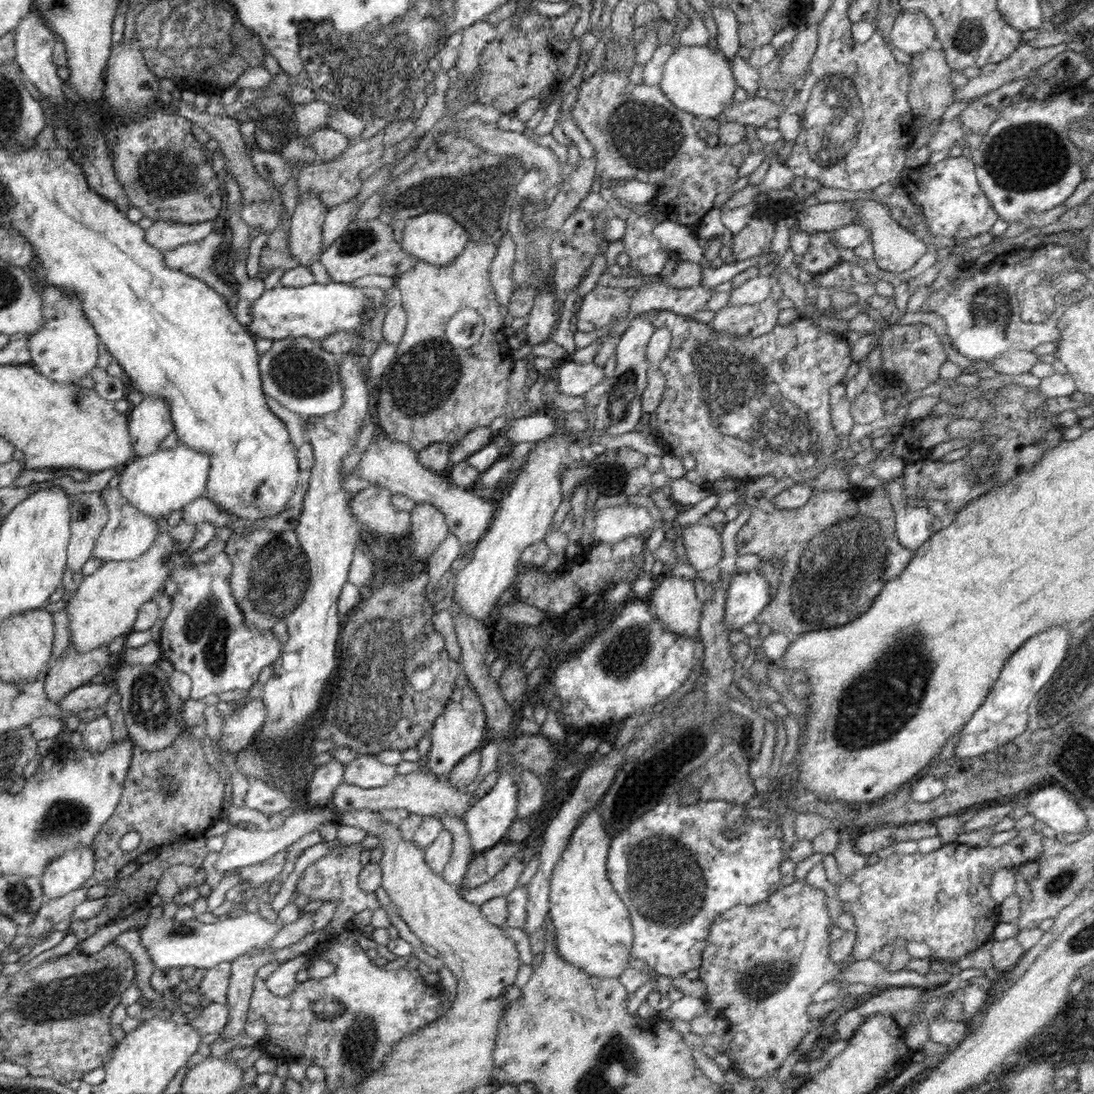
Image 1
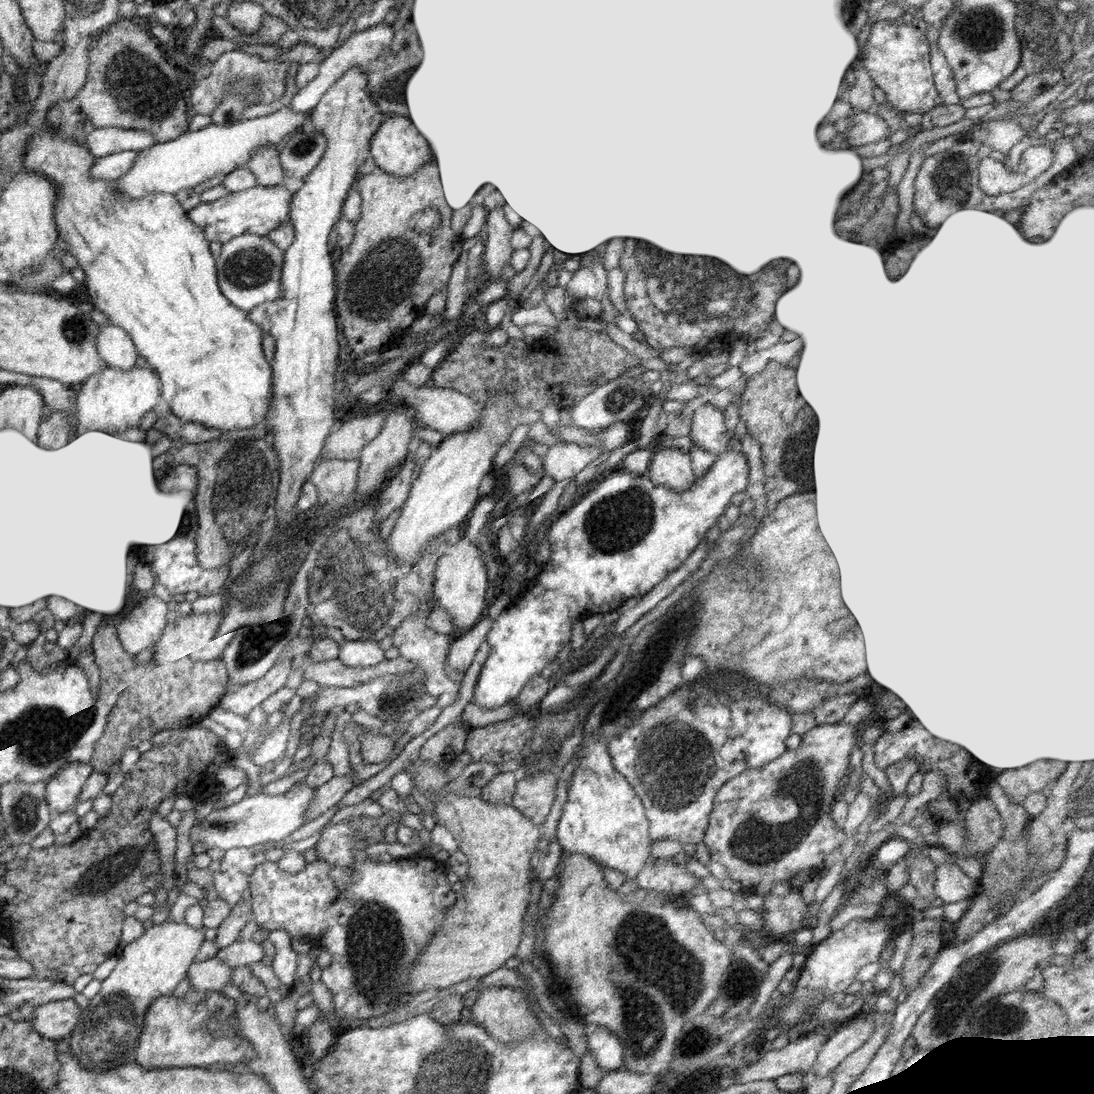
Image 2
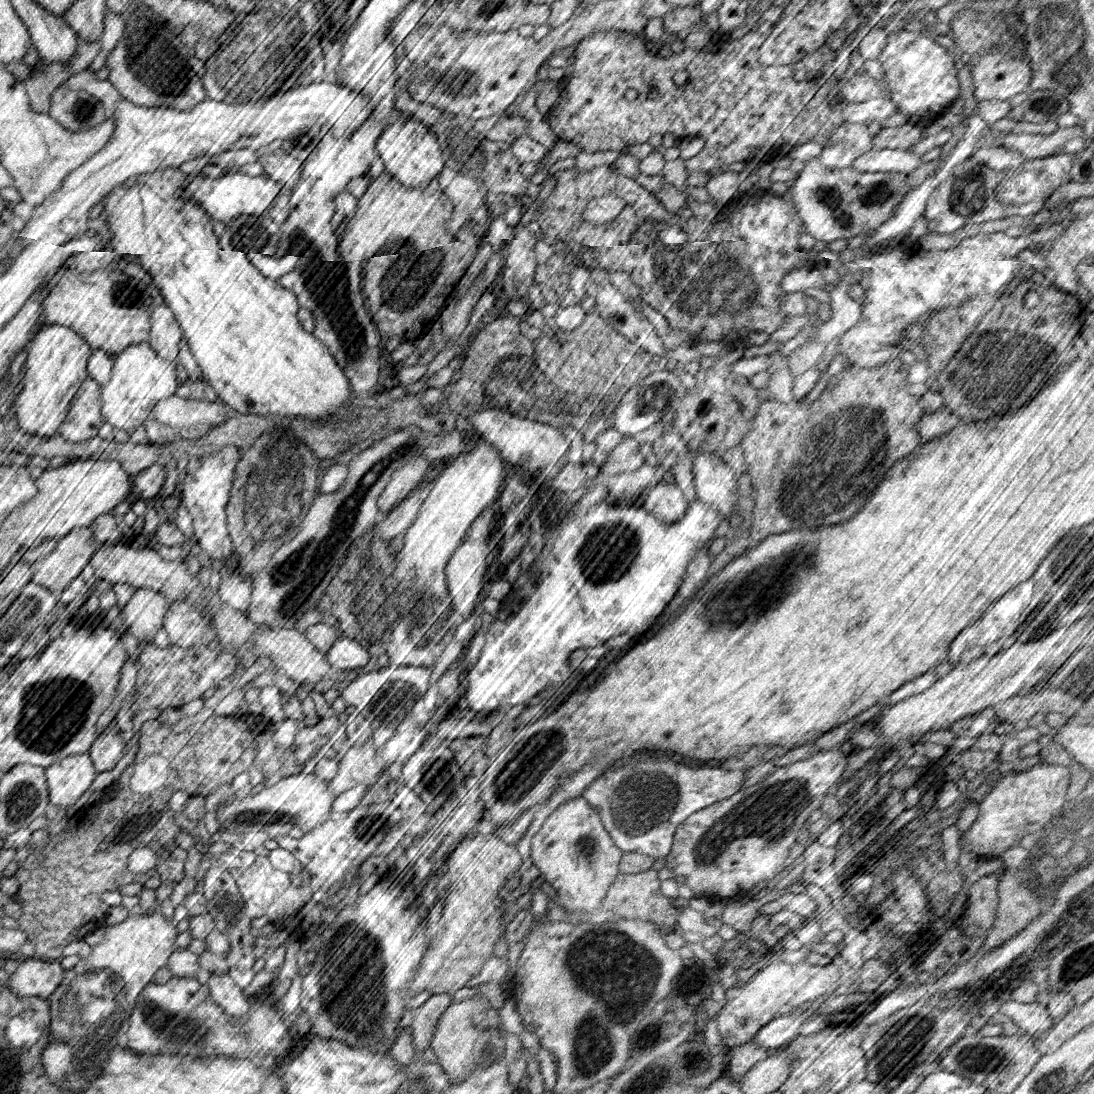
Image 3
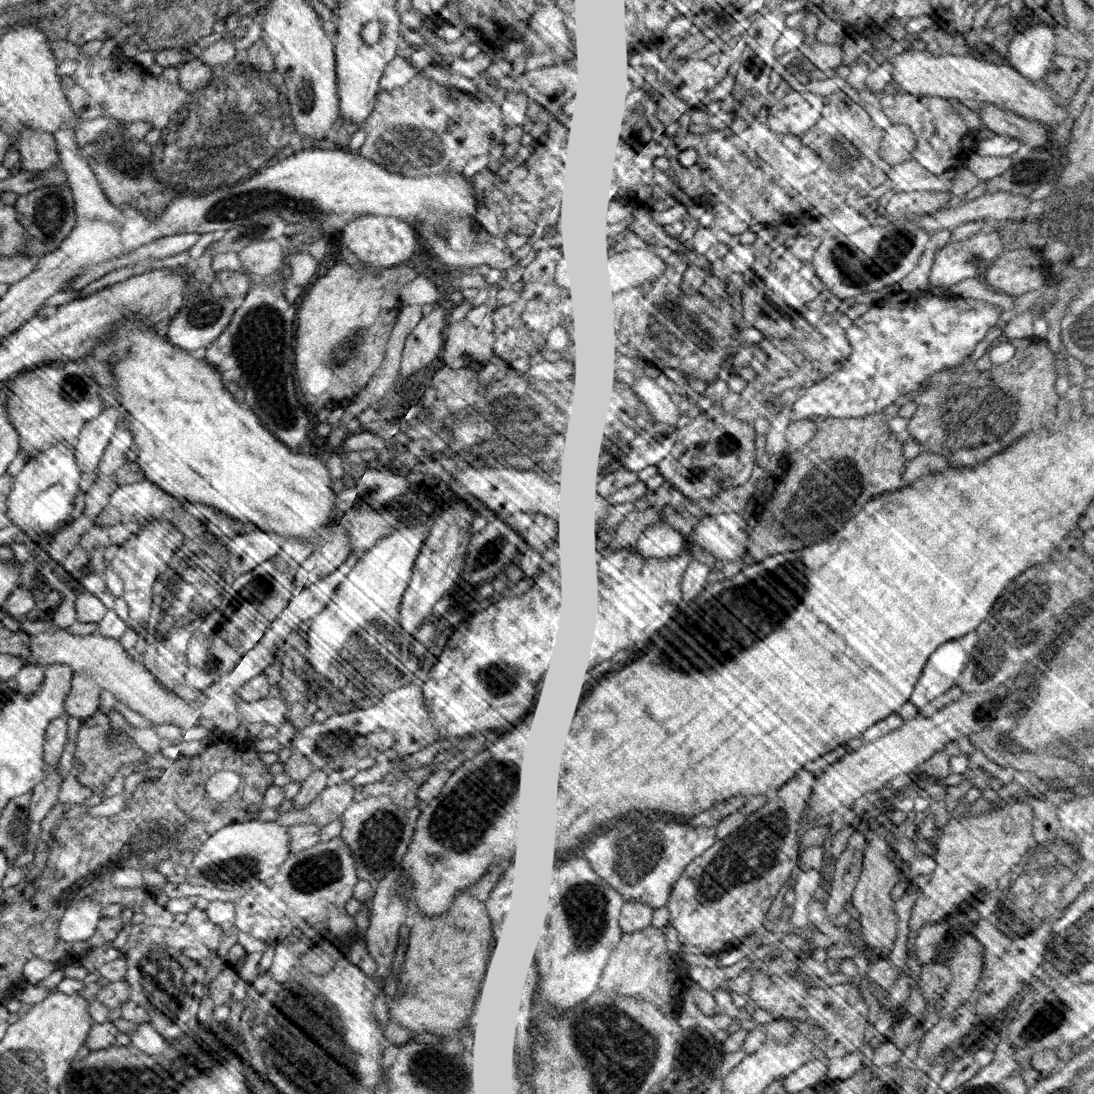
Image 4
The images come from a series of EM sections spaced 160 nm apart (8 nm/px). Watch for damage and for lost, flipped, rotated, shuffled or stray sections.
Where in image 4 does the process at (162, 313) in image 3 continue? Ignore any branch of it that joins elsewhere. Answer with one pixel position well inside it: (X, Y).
(94, 438)

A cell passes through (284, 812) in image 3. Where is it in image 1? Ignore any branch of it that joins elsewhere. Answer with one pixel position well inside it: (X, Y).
(171, 944)

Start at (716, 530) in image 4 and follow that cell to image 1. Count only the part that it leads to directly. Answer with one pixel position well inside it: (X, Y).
(703, 545)

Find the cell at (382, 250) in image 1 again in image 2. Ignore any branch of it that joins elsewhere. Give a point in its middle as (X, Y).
(301, 157)

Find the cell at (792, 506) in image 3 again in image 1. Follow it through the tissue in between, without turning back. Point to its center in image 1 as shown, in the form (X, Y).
(838, 551)

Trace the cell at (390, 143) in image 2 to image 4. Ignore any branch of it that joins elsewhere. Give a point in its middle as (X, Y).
(378, 241)

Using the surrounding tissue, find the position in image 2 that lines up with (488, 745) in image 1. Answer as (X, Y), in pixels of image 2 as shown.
(489, 622)

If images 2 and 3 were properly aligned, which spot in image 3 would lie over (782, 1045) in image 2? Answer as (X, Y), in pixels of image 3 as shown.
(727, 1046)

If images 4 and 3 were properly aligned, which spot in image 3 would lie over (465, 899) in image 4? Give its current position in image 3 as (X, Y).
(508, 855)

